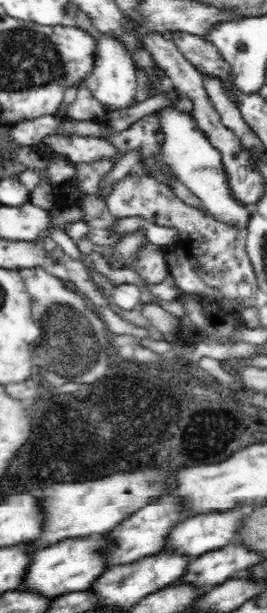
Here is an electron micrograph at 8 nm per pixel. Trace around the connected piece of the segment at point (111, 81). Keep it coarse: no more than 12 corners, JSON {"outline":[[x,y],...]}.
{"outline":[[97,36],[83,80],[102,104],[131,108],[137,70],[117,38]]}

